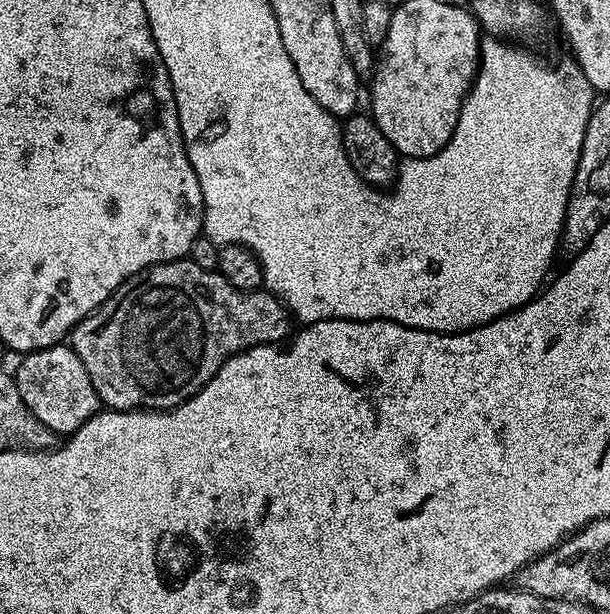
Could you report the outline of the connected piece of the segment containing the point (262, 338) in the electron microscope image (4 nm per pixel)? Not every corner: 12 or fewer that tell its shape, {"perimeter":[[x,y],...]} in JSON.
{"perimeter":[[186,257],[71,346],[108,410],[168,411],[289,311]]}

